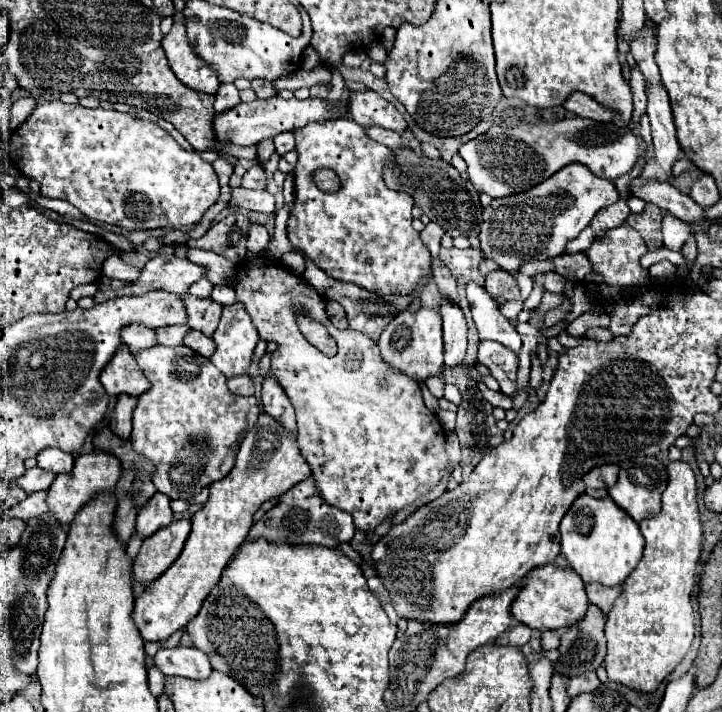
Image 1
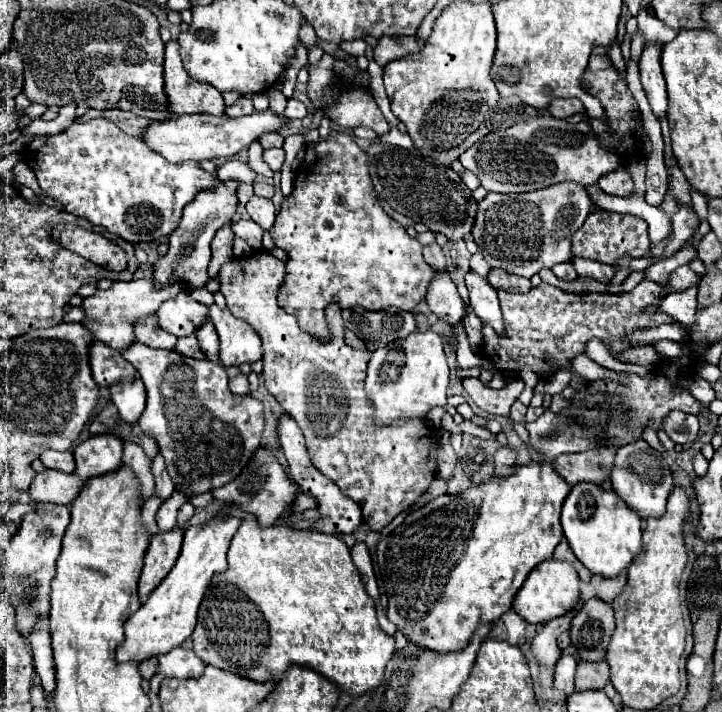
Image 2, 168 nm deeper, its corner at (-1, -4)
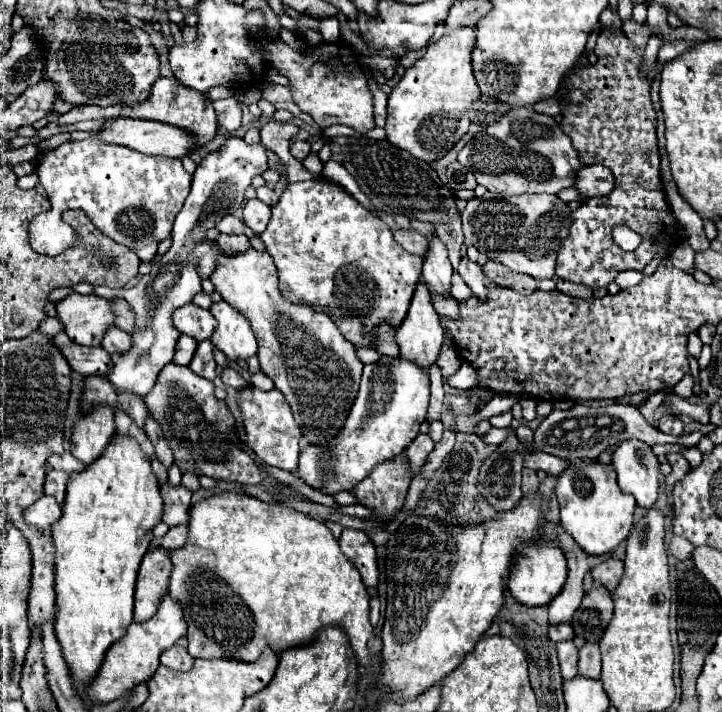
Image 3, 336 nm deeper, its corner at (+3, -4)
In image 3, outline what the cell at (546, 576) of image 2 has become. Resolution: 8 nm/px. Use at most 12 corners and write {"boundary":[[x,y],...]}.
{"boundary":[[552,542],[522,544],[510,594],[548,606],[564,588],[566,556]]}

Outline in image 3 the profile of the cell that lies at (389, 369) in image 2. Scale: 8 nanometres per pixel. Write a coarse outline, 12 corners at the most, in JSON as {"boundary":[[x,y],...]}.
{"boundary":[[406,358],[366,364],[354,408],[298,476],[334,494],[418,436],[430,378]]}

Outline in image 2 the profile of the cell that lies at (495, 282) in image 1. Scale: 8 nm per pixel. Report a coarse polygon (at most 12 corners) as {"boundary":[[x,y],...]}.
{"boundary":[[492,268],[488,282],[496,290],[528,292],[530,280]]}

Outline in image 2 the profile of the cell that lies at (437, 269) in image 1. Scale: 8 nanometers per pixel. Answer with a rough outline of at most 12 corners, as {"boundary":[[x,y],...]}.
{"boundary":[[436,242],[424,246],[424,260],[434,272],[446,268],[446,258]]}

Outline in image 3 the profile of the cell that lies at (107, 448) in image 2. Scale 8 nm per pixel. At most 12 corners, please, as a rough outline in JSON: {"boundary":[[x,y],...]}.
{"boundary":[[92,410],[74,424],[72,456],[86,466],[114,434],[114,412]]}

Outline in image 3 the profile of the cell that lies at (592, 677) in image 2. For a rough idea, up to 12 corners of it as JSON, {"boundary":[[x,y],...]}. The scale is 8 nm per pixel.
{"boundary":[[598,644],[580,648],[578,674],[600,678]]}

